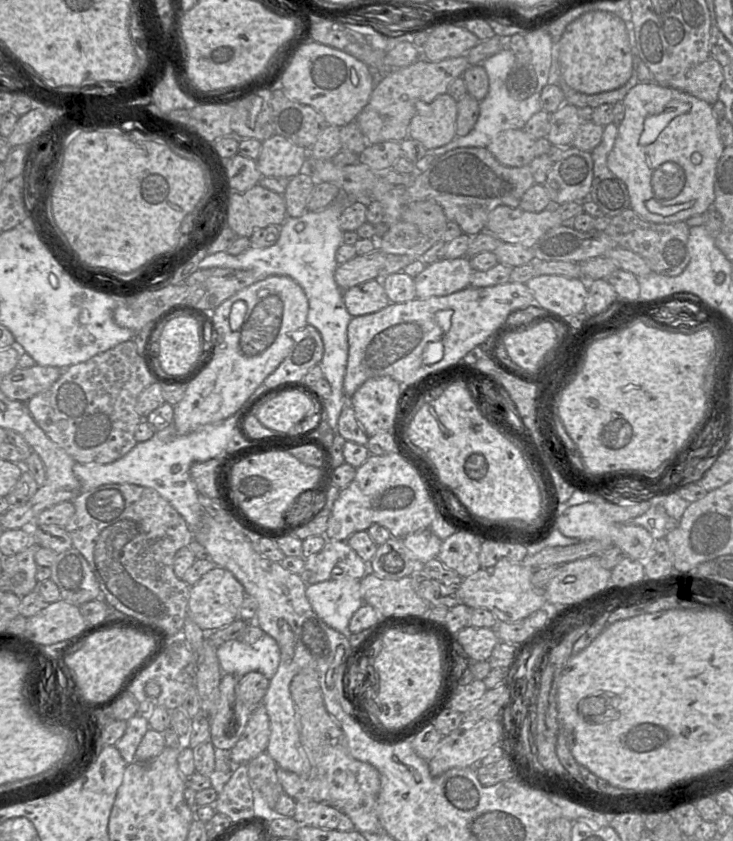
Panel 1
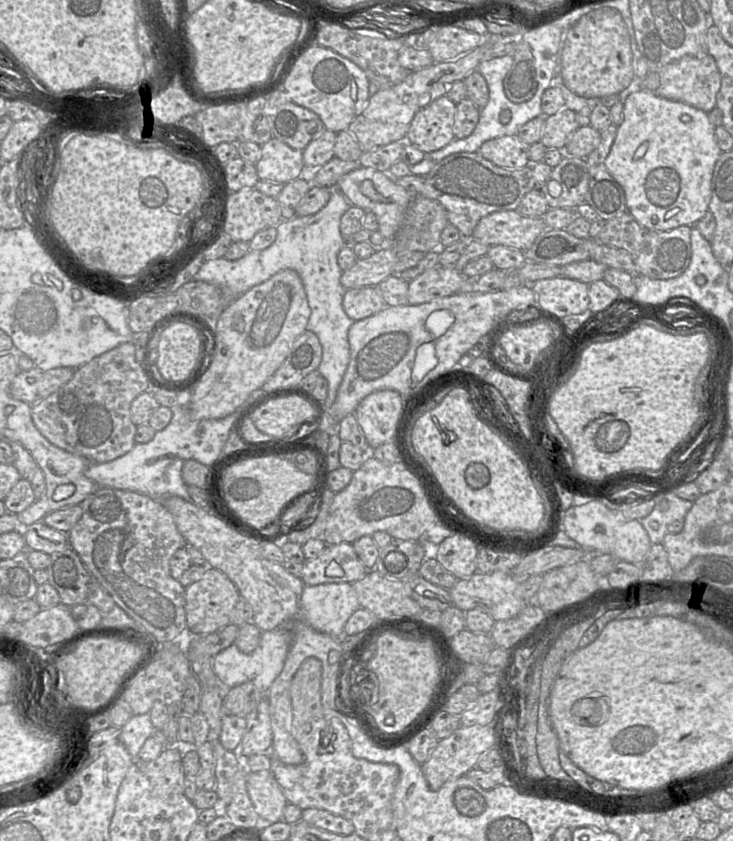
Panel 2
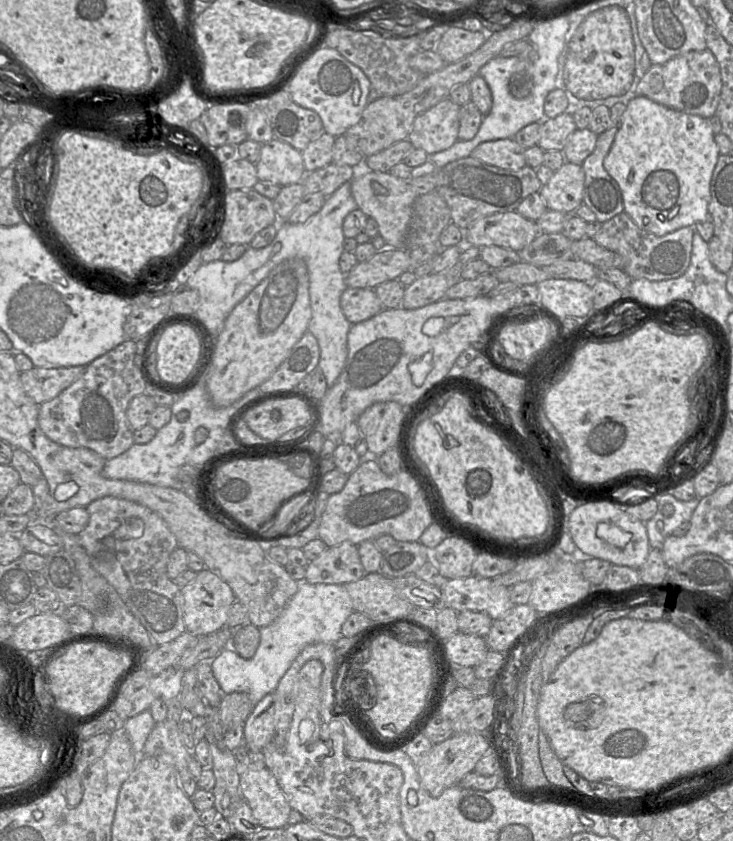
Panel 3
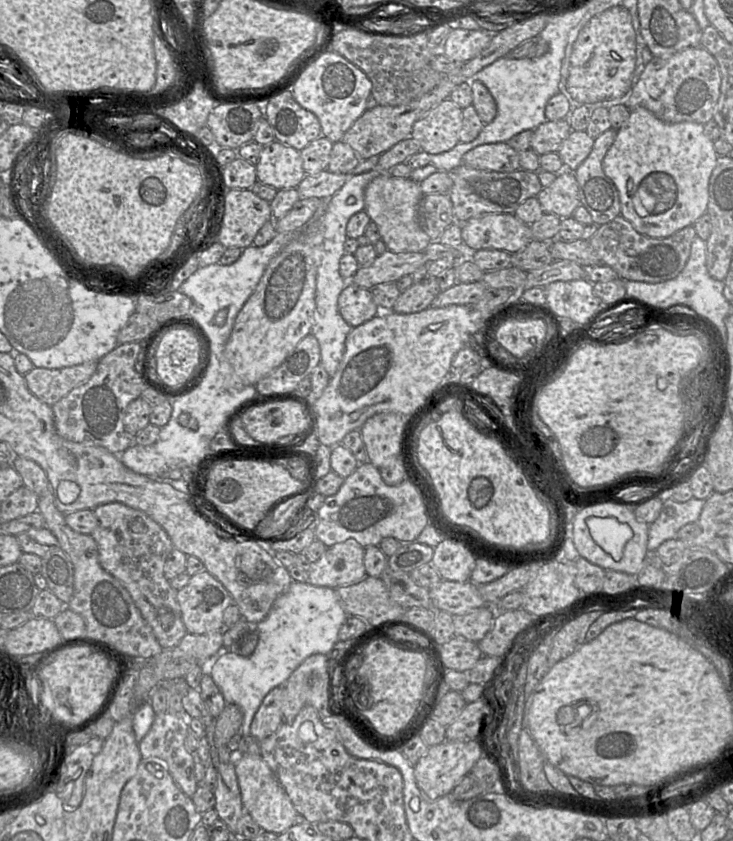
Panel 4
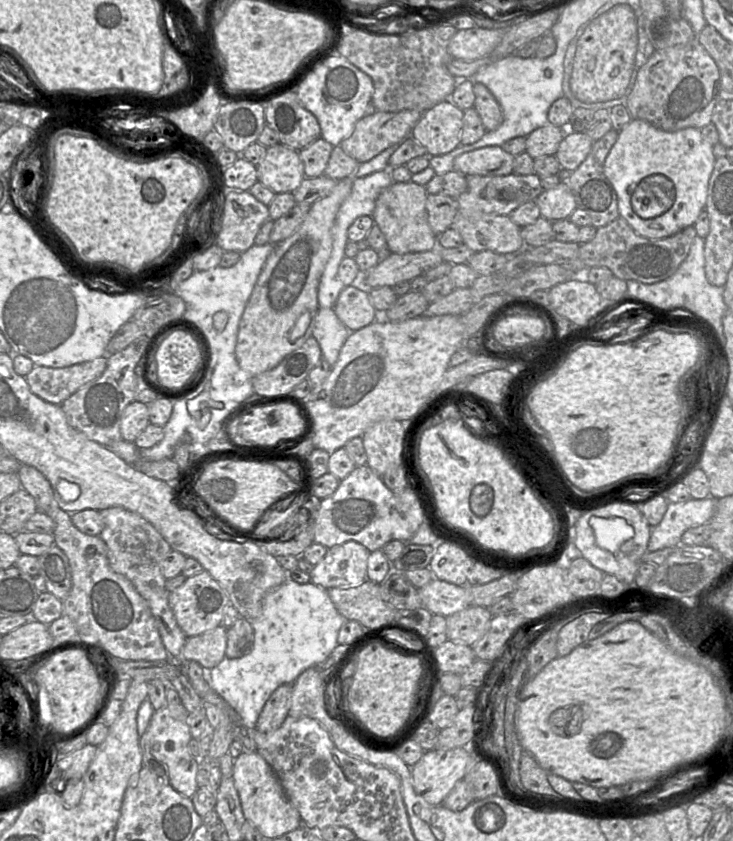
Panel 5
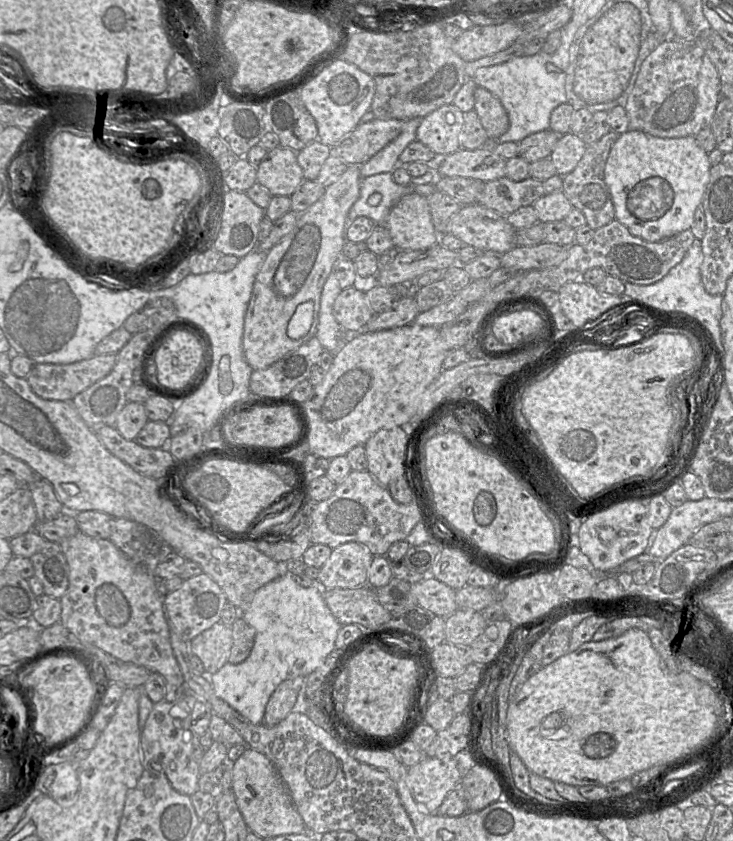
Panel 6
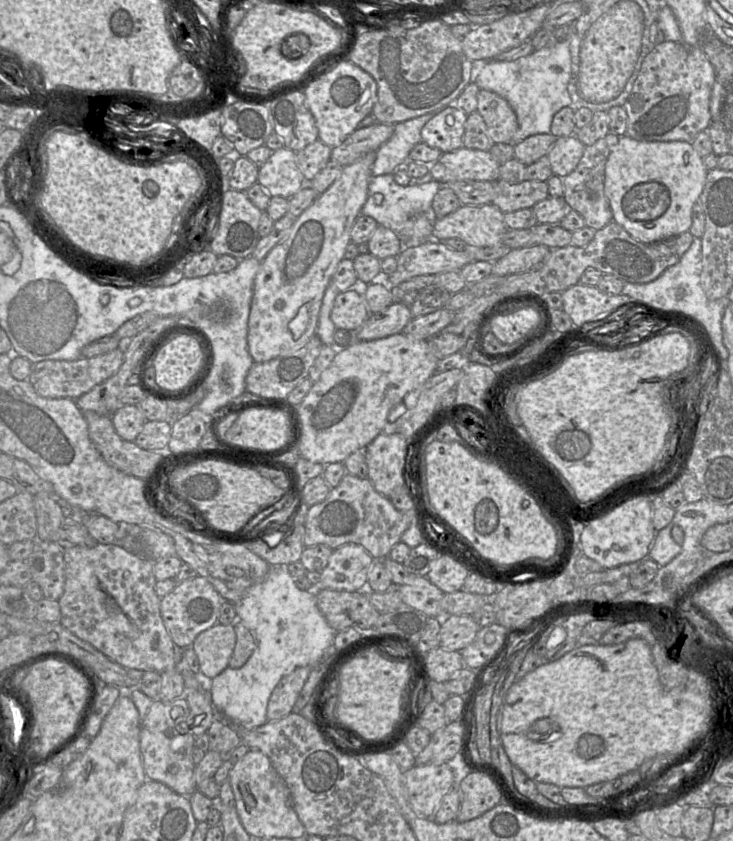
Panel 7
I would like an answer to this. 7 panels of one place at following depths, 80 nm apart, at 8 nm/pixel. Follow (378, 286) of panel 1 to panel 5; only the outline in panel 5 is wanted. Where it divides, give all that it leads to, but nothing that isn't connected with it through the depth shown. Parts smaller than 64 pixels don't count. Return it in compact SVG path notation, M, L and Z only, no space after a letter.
M360 283L344 287L336 301L335 314L350 332L362 329L380 317L370 302L368 289Z

